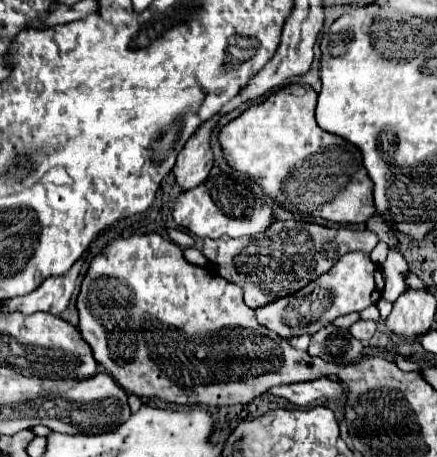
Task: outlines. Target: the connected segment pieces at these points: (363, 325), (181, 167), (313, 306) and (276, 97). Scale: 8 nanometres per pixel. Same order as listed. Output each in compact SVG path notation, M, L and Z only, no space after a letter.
M356 321L352 327L350 327L350 333L360 339L360 341L370 341L372 335L376 331L376 323L374 321Z
M218 117L206 121L180 151L174 167L174 175L180 191L190 191L208 177L214 163L214 157L210 151L210 131L216 125L216 121Z
M358 251L346 253L330 271L320 275L316 281L308 283L304 289L292 295L272 301L270 305L254 309L254 315L260 321L260 325L278 333L284 339L292 339L298 335L314 335L318 329L326 327L336 317L348 315L352 311L362 311L368 305L380 301L382 287L382 273L378 265L370 261L368 255Z
M298 83L286 85L262 103L242 111L228 125L224 125L218 133L218 143L224 151L228 165L234 171L256 181L262 187L262 191L268 197L272 197L278 205L282 205L286 211L334 223L364 223L376 213L376 209L372 199L372 181L362 165L362 153L346 139L320 129L314 121L314 107L314 89L308 89Z

